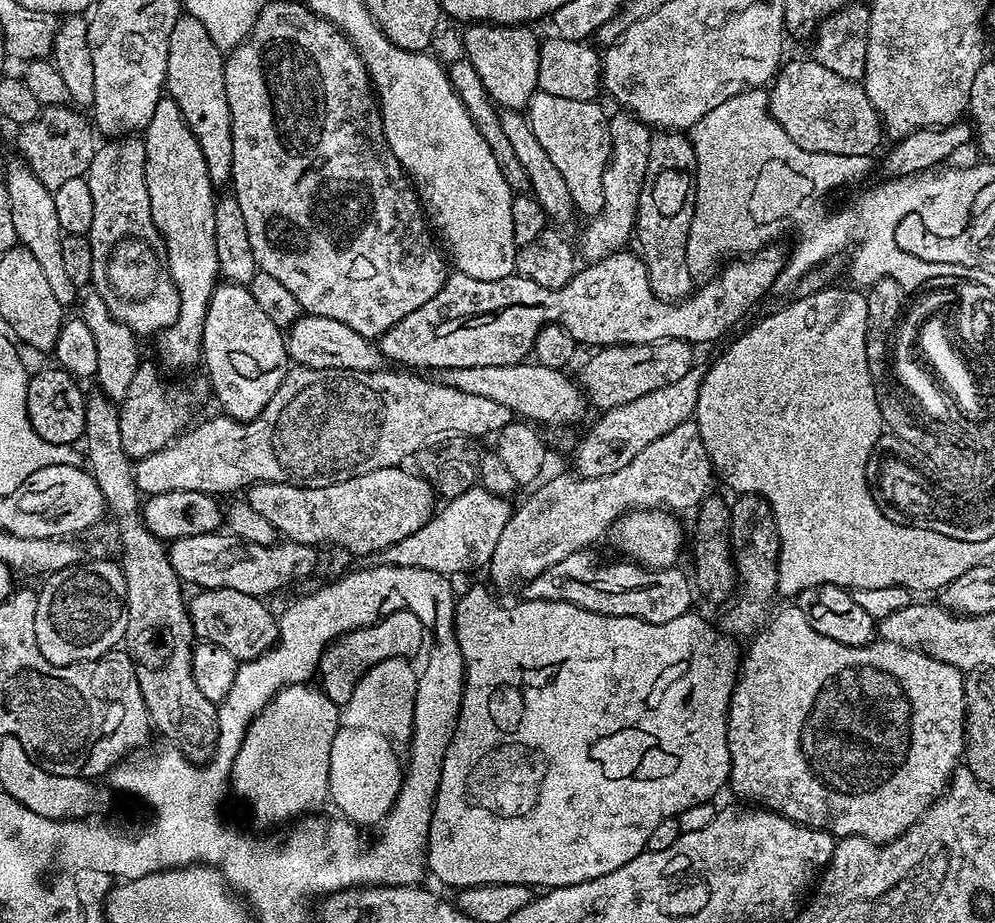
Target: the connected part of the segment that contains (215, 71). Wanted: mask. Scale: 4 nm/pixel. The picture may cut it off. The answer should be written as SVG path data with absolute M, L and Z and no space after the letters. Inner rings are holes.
M182 14L170 30L170 46L166 62L166 92L175 100L178 110L184 115L188 129L194 134L206 158L206 170L213 182L227 181L232 175L232 119L226 102L224 81L225 53L214 46L214 38L198 18Z

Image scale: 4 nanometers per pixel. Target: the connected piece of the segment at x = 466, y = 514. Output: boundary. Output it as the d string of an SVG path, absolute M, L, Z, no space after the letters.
M469 486L451 497L444 509L437 511L414 534L394 542L394 546L378 553L381 565L392 567L422 567L430 571L453 574L468 572L471 568L487 565L494 546L502 538L502 530L512 517L513 505L508 505L503 495L496 495L481 486Z

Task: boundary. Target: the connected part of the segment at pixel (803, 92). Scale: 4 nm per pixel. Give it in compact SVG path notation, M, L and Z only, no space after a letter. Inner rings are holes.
M811 58L792 60L787 64L788 61L771 81L768 97L768 109L771 110L772 117L780 123L782 130L786 130L786 134L790 134L790 138L794 138L798 146L811 152L871 157L871 152L880 144L882 121L863 87L857 81L834 74L834 70L826 70L826 66Z

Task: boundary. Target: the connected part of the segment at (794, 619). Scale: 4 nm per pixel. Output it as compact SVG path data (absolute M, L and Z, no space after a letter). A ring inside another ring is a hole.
M794 606L784 608L776 617L773 615L751 637L750 643L752 645L748 648L748 653L743 653L742 667L738 672L738 679L735 688L732 689L732 701L728 704L728 745L730 746L730 774L728 775L728 784L733 788L738 795L741 796L741 801L751 802L753 805L759 806L767 811L776 812L780 816L785 816L788 820L794 821L796 824L802 824L810 828L824 829L831 832L836 838L841 836L862 836L871 840L873 843L883 843L895 839L900 836L910 825L915 824L920 819L922 813L927 810L937 797L945 791L946 785L949 783L952 773L957 767L958 761L956 759L963 757L966 752L966 745L964 743L964 678L965 673L960 669L950 666L946 662L942 662L938 658L928 656L925 652L919 652L913 648L906 646L894 646L894 642L886 642L879 638L873 639L872 643L864 646L850 646L842 642L834 642L834 638L826 638L826 634L818 634L818 630L814 630L814 626L810 626L810 622L806 622L806 618L802 614L802 610L798 610Z

